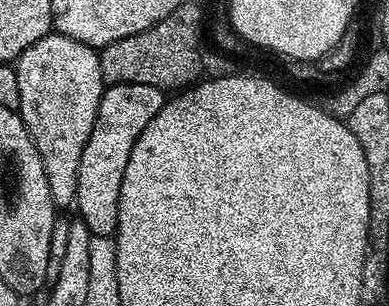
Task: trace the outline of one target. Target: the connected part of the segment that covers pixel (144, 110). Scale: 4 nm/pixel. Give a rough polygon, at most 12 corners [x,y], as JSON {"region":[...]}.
{"region":[[114,83],[79,160],[76,214],[116,236],[131,149],[165,104],[155,85]]}

